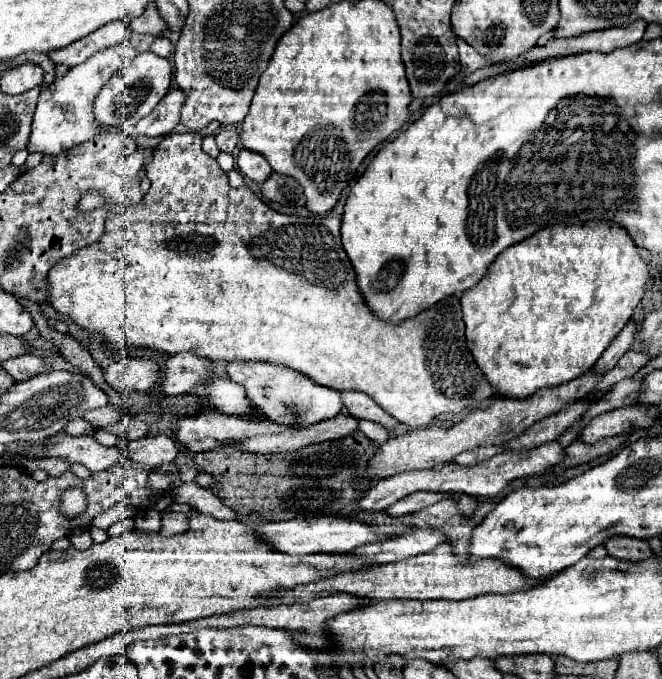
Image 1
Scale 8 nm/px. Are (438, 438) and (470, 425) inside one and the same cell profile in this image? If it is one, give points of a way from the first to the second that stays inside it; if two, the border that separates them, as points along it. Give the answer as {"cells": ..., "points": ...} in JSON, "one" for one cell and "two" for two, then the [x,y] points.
{"cells":"one","points":[[438,439]]}

